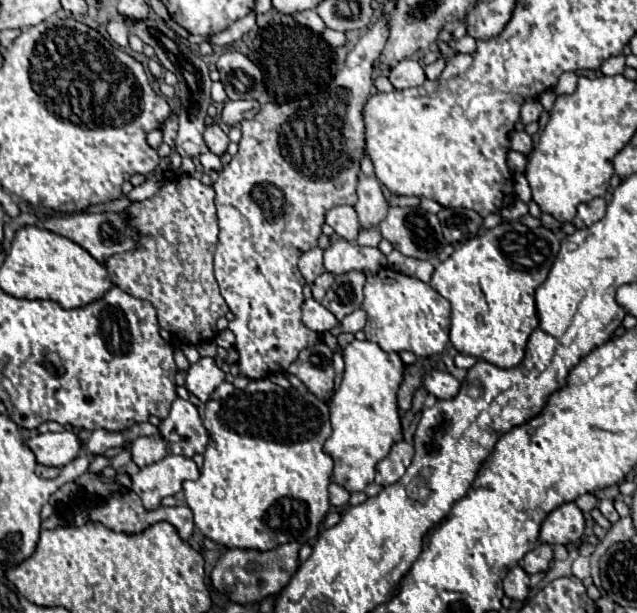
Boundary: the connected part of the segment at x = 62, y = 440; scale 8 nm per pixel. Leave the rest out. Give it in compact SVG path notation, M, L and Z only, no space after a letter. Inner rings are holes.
M46 432L28 438L26 442L36 460L44 466L66 466L82 452L82 442L74 432Z

